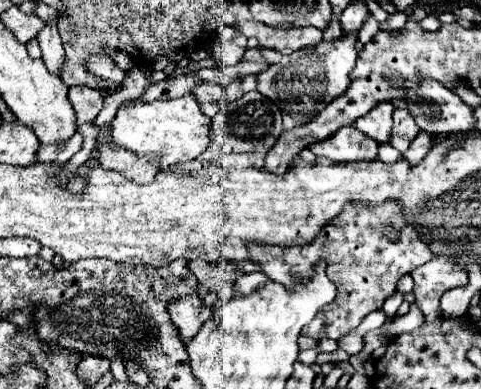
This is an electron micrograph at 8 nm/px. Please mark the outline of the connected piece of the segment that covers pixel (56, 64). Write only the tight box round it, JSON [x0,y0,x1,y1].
[37,25,65,75]

